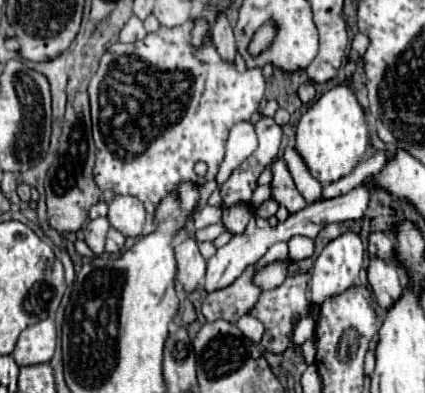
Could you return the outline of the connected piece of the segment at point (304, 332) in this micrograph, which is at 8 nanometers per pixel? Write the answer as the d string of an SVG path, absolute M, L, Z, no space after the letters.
M312 312L306 314L306 316L302 316L302 320L298 320L298 324L296 324L296 328L294 328L294 344L300 346L304 340L312 338L314 326L316 326L316 322L314 322L314 318L312 318Z

